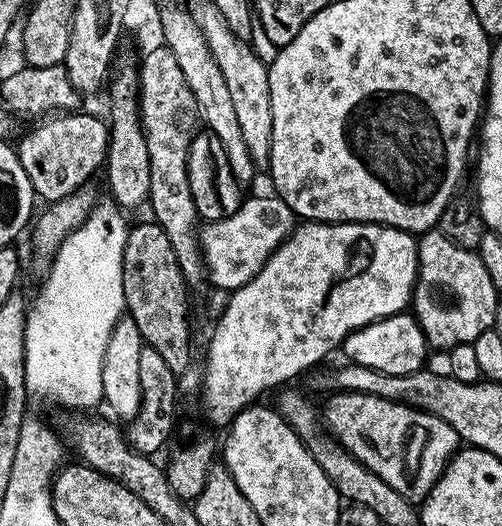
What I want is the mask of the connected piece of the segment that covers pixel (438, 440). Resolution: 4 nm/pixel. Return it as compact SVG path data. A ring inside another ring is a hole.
M336 392L327 400L328 405L322 408L327 435L407 500L424 501L461 447L462 441L454 426L403 402L365 392Z

